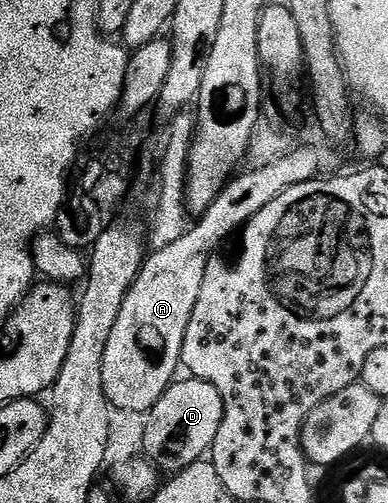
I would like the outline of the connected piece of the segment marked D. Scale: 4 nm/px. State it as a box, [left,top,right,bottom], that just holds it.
[143,376,223,476]

